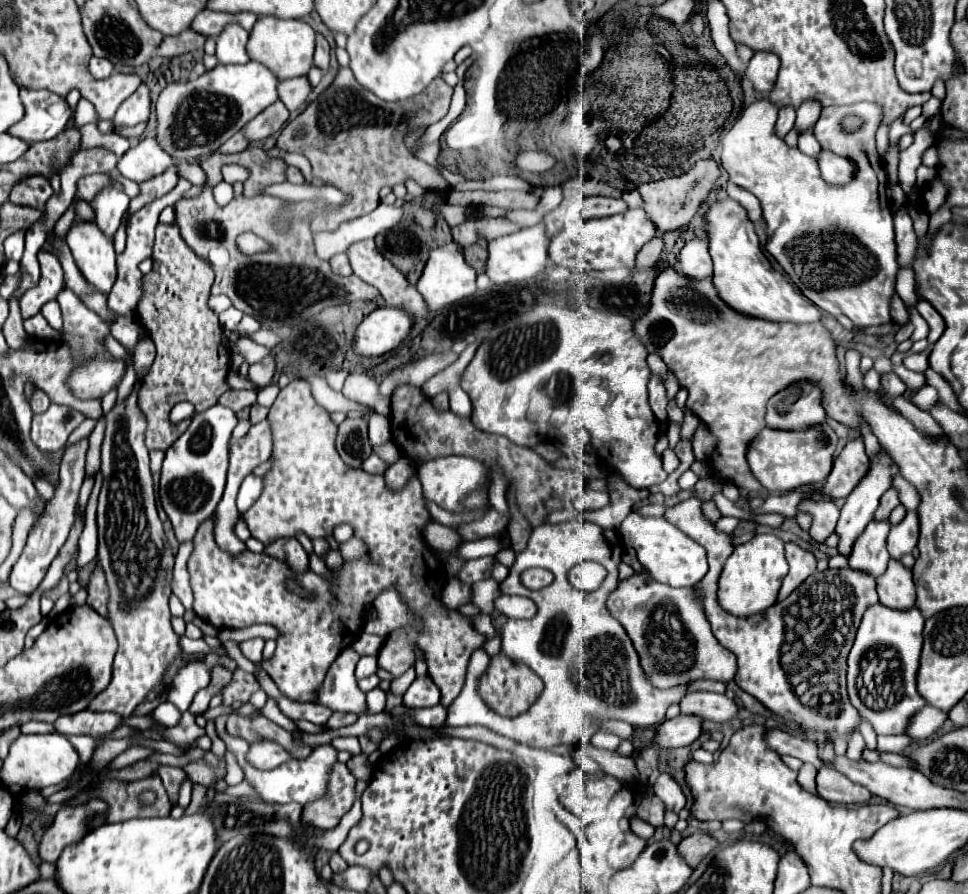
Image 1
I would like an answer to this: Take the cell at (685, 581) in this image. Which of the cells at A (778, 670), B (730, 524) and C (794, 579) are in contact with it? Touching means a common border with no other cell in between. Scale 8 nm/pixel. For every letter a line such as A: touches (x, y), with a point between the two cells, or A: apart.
A: touches (695, 541)
B: apart
C: apart

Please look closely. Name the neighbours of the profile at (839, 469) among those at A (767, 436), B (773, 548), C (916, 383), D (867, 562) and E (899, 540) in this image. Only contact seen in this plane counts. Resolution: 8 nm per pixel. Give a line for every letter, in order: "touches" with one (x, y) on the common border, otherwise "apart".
A: touches (829, 473)
B: apart
C: apart
D: apart
E: apart

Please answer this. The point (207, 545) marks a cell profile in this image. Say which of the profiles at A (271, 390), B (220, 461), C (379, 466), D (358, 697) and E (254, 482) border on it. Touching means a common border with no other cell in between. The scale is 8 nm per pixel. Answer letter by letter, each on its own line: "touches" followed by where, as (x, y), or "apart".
A: touches (275, 399)
B: touches (199, 527)
C: touches (371, 473)
D: touches (326, 672)
E: touches (258, 497)

